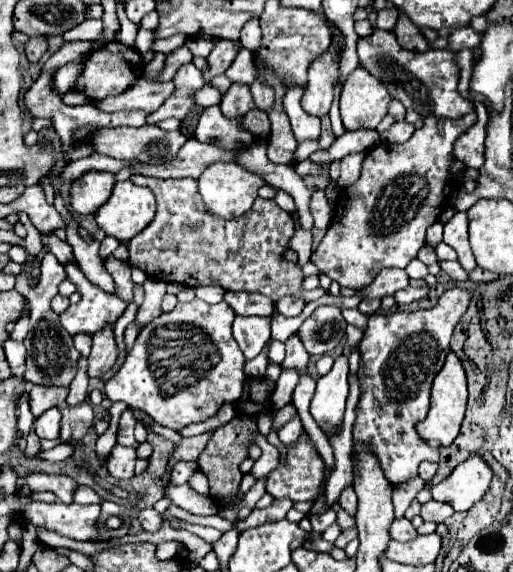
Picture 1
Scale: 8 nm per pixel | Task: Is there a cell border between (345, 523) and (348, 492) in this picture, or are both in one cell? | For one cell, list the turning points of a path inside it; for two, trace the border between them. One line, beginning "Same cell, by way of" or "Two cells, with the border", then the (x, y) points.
Two cells, with the border (337, 502), (349, 515), (351, 515), (351, 517), (355, 517)

